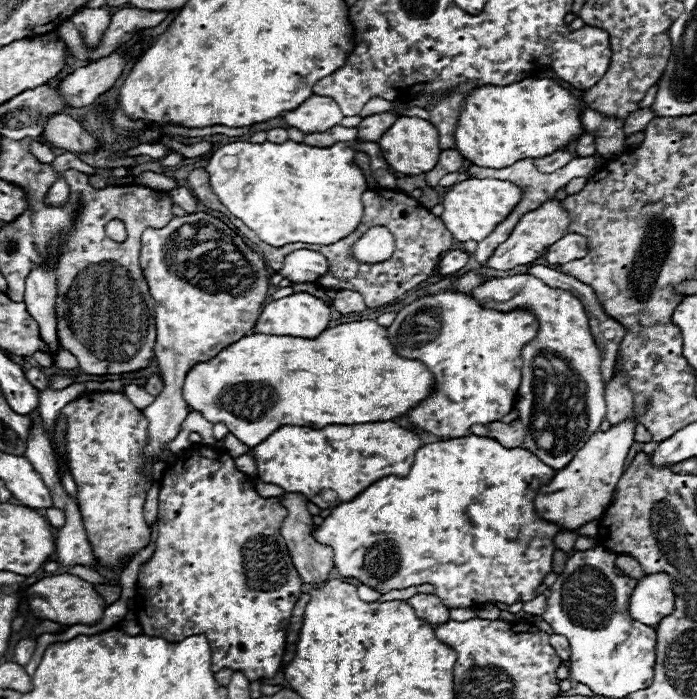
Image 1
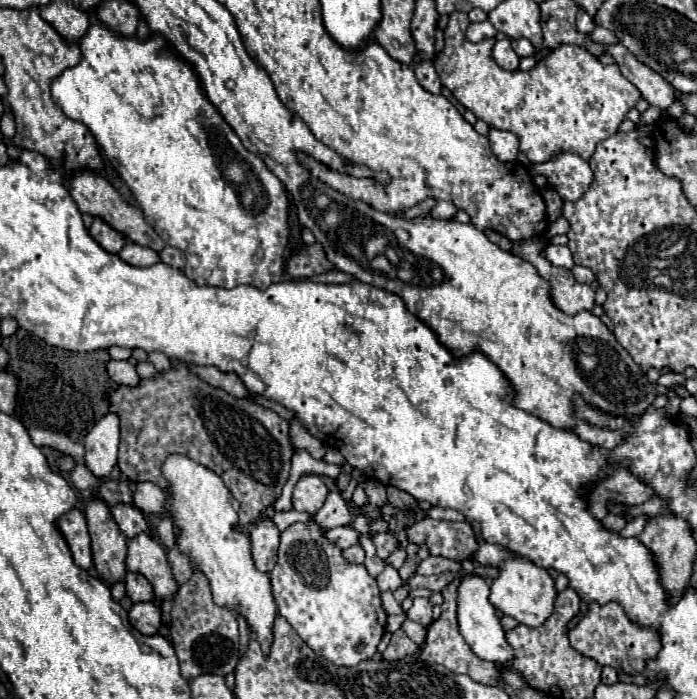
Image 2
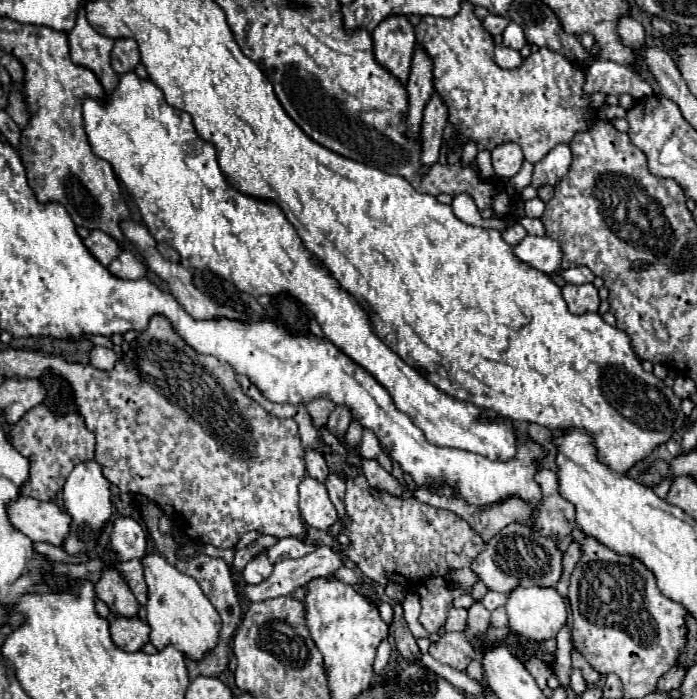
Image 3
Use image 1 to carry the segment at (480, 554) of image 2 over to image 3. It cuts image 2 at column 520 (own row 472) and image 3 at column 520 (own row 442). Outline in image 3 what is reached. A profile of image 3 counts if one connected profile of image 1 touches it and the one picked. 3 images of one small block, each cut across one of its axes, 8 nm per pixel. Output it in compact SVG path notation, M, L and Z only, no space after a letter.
M516 586L510 594L508 600L504 604L508 620L510 620L510 628L520 632L524 638L532 638L532 640L546 640L546 638L554 638L558 634L558 630L564 626L566 618L568 618L568 606L566 600L556 592L556 588L542 588L542 586Z

